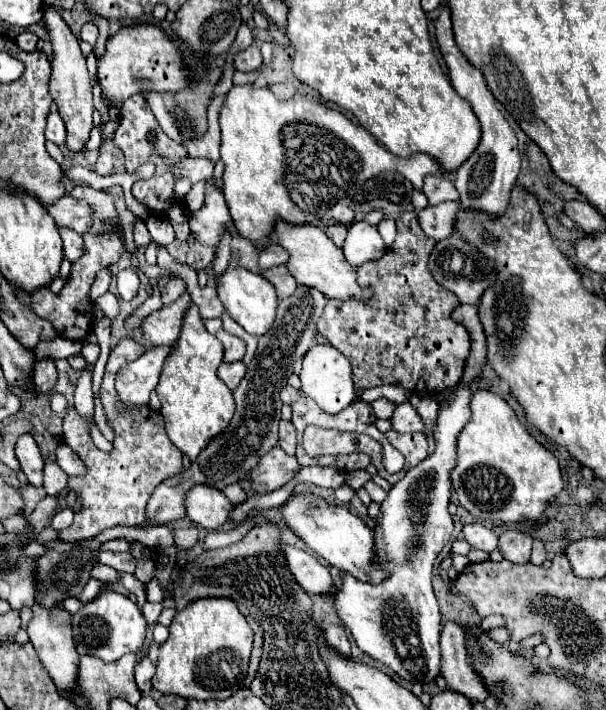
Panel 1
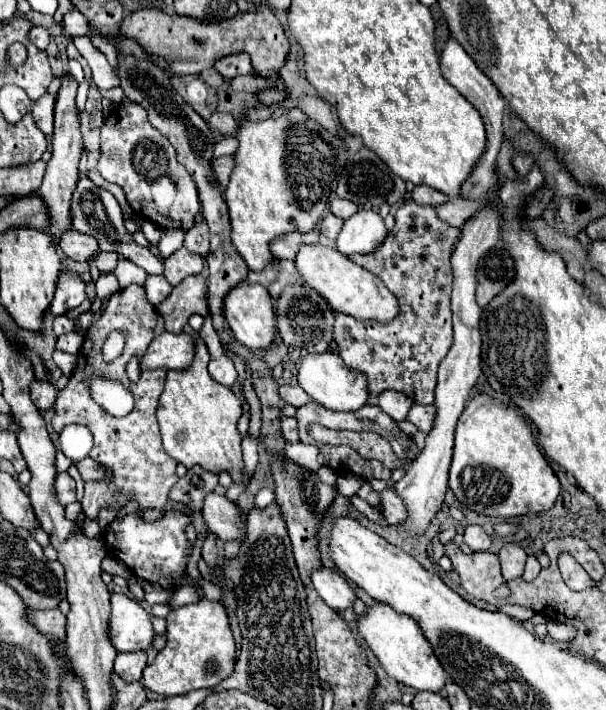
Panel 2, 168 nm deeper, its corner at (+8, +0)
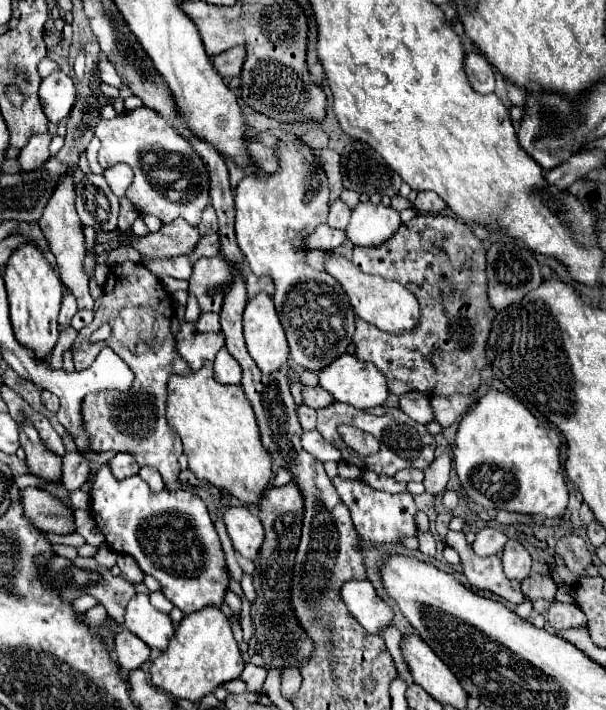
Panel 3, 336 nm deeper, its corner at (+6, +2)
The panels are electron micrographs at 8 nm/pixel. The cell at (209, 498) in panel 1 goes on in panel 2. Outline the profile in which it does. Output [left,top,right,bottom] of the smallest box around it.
[201,491,245,541]

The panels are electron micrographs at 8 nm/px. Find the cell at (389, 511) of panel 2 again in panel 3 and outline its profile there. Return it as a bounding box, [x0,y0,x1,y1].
[417,531,435,557]

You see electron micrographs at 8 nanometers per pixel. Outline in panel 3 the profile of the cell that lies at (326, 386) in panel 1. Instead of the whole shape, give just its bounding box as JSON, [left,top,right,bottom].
[319,355,389,409]

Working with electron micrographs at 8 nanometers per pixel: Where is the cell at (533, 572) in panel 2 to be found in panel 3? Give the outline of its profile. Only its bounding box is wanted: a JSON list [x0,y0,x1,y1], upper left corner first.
[521,575,557,601]

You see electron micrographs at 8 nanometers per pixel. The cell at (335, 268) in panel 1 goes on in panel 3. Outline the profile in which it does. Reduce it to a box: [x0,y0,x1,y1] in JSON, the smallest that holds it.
[325,253,419,333]

